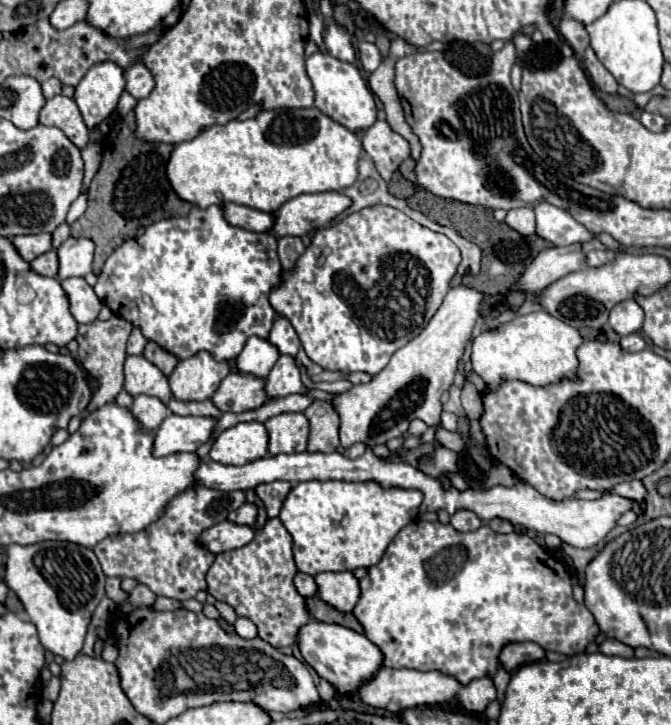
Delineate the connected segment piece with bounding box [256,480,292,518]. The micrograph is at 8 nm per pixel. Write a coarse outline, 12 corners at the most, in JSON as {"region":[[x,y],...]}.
{"region":[[290,482],[258,486],[256,494],[268,506],[268,517],[280,514]]}

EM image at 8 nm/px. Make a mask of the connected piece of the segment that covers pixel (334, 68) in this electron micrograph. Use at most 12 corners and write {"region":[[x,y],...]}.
{"region":[[316,52],[306,72],[316,108],[352,132],[376,122],[360,68]]}

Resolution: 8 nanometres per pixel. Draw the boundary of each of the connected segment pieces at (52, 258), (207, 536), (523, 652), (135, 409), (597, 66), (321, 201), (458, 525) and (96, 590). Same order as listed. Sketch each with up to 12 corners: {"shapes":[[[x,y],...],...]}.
{"shapes":[[[56,250],[38,256],[30,264],[38,274],[58,278]],[[210,526],[198,542],[212,554],[242,548],[254,538],[250,526]],[[508,642],[500,652],[506,670],[544,660],[536,642]],[[136,396],[130,410],[142,428],[156,430],[168,416],[160,398]],[[588,46],[584,66],[592,82],[608,94],[616,92],[614,76]],[[342,192],[300,194],[274,216],[272,234],[304,236],[352,206]],[[456,510],[450,524],[458,532],[472,532],[482,520],[472,510]],[[74,542],[10,544],[6,584],[74,660],[106,576]]]}

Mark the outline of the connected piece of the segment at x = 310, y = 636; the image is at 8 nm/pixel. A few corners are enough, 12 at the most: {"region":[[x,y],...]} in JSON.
{"region":[[340,624],[298,632],[304,660],[356,694],[378,674],[380,648]]}

